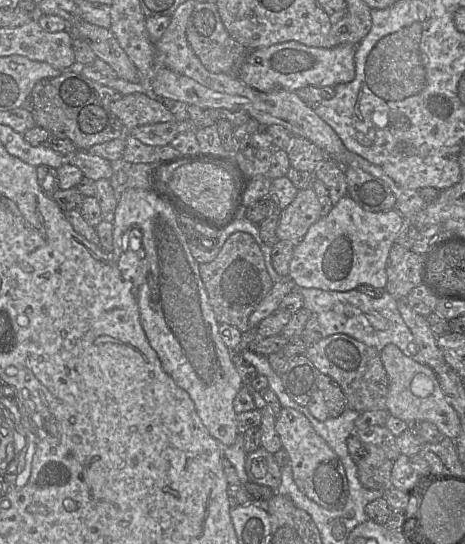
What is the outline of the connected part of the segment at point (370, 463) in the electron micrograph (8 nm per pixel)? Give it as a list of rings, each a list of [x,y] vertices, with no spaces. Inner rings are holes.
[[[368,426],[355,433],[366,450],[365,456],[356,463],[361,485],[369,490],[390,490],[392,468],[401,454],[396,437],[386,426]]]

